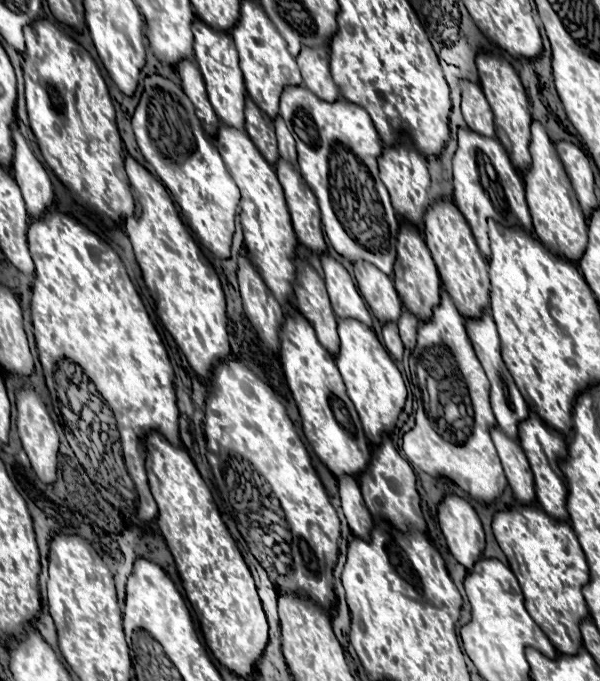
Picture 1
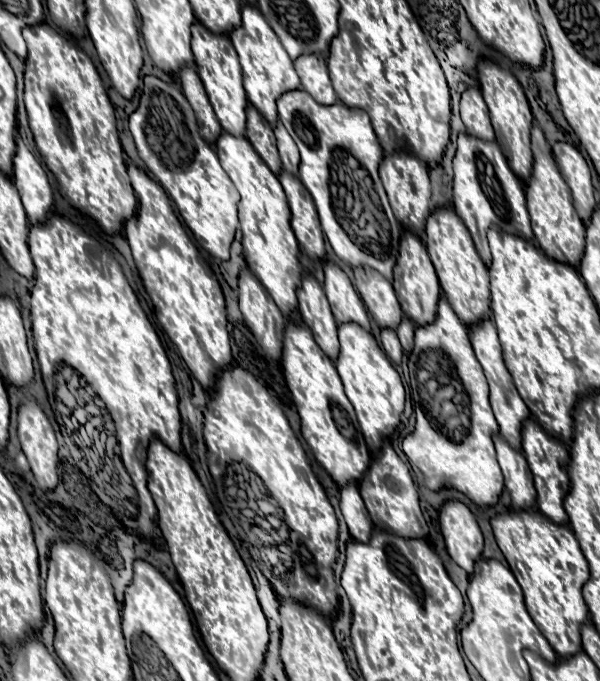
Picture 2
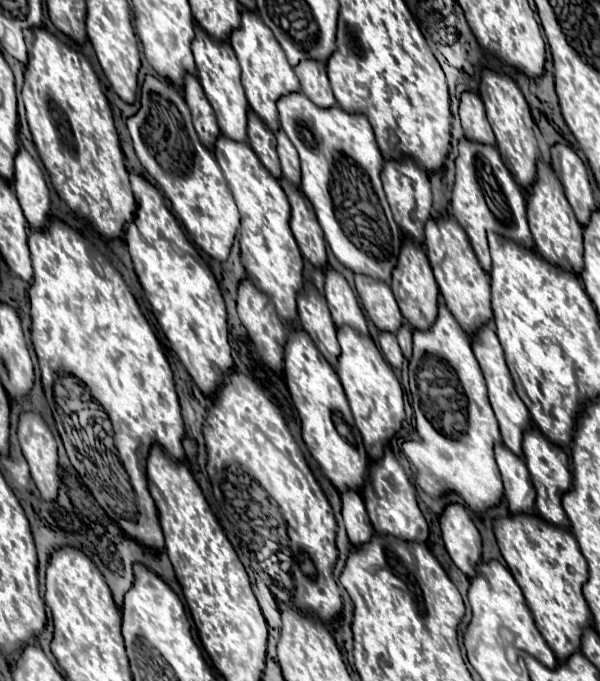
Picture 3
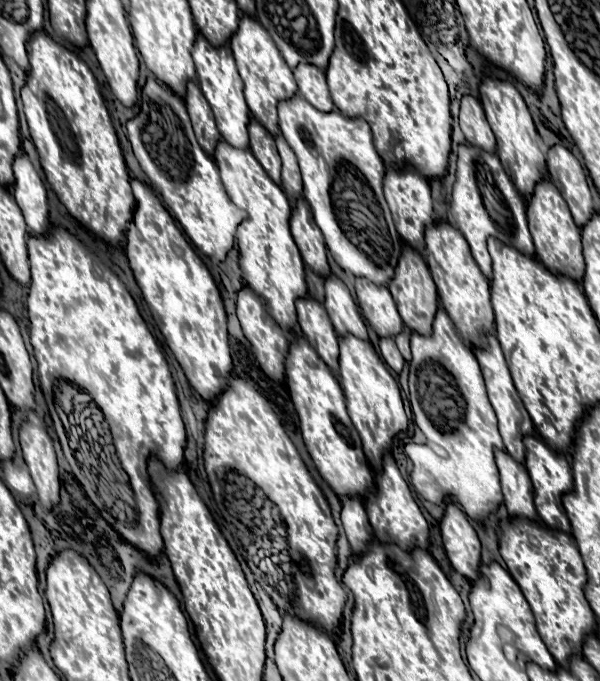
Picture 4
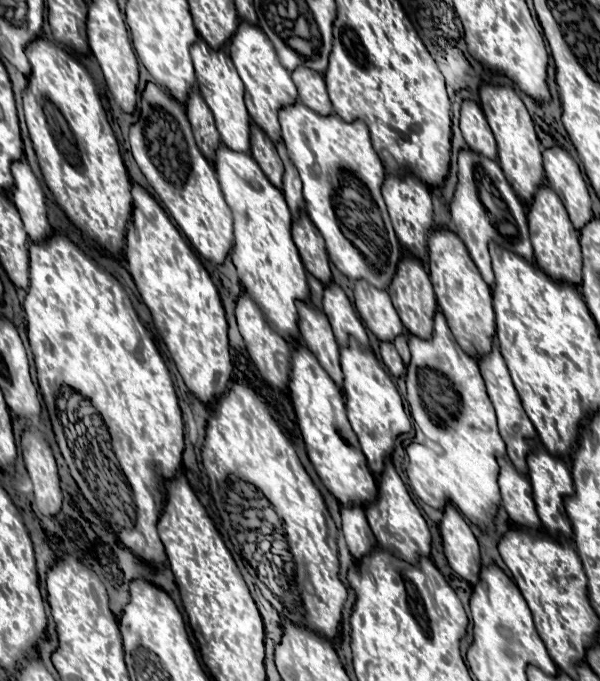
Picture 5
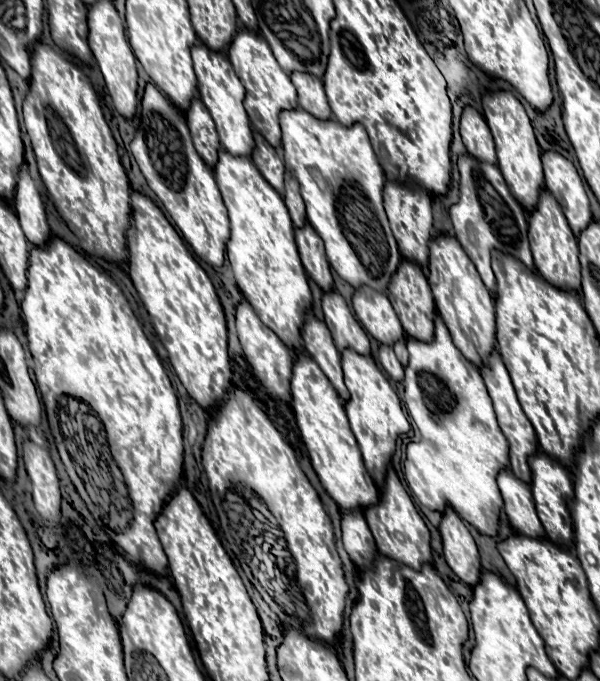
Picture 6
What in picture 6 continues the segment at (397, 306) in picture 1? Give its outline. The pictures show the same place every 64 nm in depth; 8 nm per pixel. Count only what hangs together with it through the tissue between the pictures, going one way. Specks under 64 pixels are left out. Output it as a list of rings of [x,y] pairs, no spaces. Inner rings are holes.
[[[356,288],[352,298],[354,312],[360,324],[382,344],[394,344],[404,336],[404,328],[386,294],[372,288]]]

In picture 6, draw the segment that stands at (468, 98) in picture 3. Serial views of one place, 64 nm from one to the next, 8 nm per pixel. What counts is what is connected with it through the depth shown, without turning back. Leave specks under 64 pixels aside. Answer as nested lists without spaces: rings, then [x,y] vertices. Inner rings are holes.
[[[472,106],[464,108],[462,120],[460,120],[460,134],[462,134],[468,154],[472,154],[478,160],[496,164],[494,138],[490,134],[486,120],[480,116],[480,112],[476,108],[472,108]]]

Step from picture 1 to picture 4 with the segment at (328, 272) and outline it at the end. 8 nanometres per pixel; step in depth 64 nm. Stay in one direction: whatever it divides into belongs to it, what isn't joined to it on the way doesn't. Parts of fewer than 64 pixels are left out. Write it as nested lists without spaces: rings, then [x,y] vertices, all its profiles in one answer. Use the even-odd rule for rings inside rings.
[[[330,274],[326,278],[326,302],[324,302],[324,306],[330,314],[330,320],[334,324],[334,330],[338,332],[338,336],[354,334],[362,340],[368,340],[368,332],[366,332],[366,324],[360,316],[360,308],[356,306],[346,284],[340,278],[336,278],[334,274]]]

